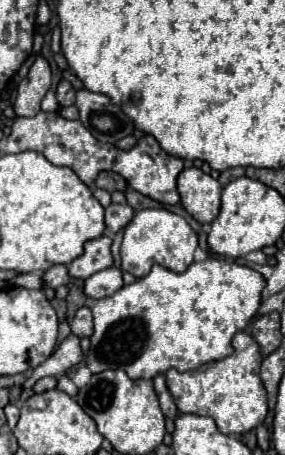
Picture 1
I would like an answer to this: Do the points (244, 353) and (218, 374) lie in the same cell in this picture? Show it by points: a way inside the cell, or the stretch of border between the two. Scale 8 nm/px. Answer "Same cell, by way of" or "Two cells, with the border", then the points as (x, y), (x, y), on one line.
Same cell, by way of (231, 366)

